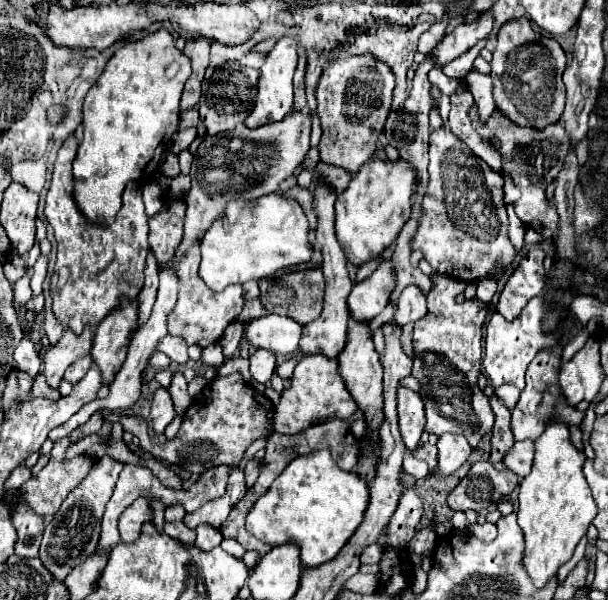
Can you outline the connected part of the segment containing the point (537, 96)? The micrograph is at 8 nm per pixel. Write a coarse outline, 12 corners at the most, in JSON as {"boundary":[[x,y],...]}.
{"boundary":[[526,18],[500,28],[494,102],[518,126],[560,120],[566,56]]}

